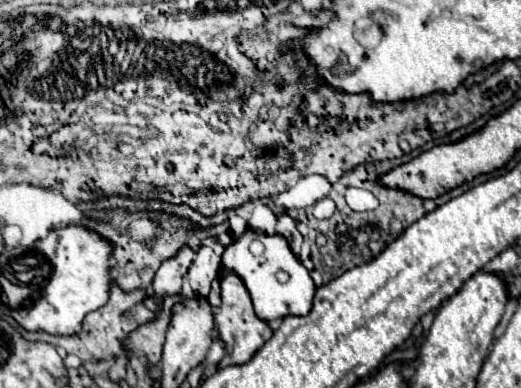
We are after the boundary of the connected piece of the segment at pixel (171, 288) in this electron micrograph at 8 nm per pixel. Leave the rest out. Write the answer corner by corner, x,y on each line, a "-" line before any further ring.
189,248
179,250
179,254
171,260
165,260
161,264
161,268
157,270
155,278
153,278
153,300
157,310
161,310
163,300
167,296
177,296
181,294
181,286
183,286
183,276
187,274
191,262
193,262
193,252

